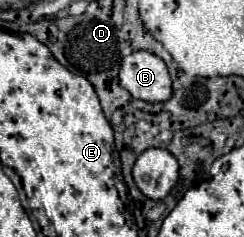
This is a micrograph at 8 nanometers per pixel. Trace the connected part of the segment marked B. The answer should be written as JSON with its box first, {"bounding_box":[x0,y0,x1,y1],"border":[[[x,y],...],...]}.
{"bounding_box":[120,50,172,102],"border":[[[138,50],[122,60],[120,86],[136,100],[166,102],[172,96],[172,82],[166,64],[152,52]]]}

